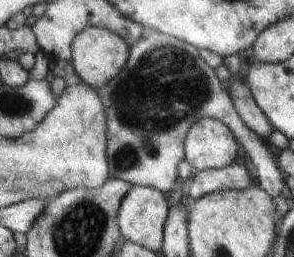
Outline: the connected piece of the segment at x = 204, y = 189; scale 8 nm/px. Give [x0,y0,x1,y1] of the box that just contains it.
[189,161,256,201]

